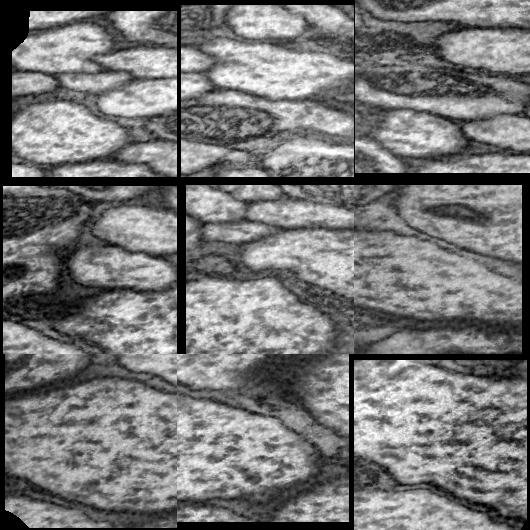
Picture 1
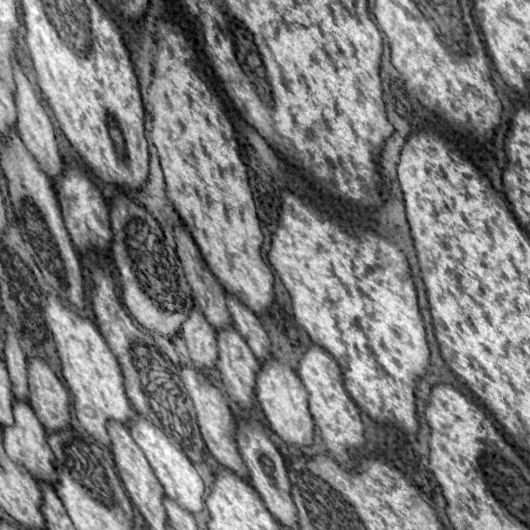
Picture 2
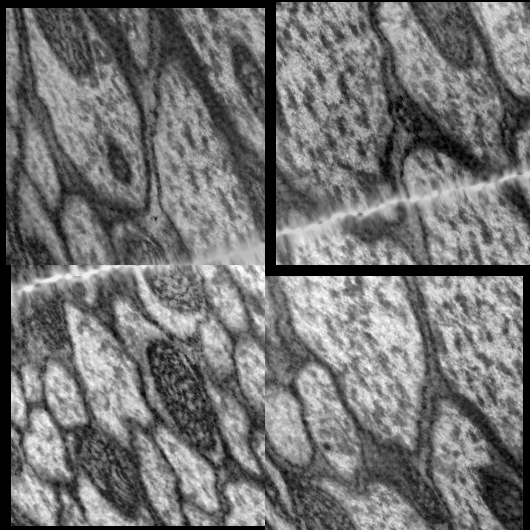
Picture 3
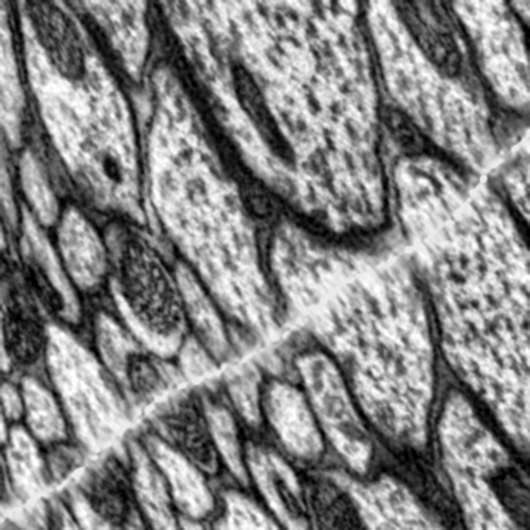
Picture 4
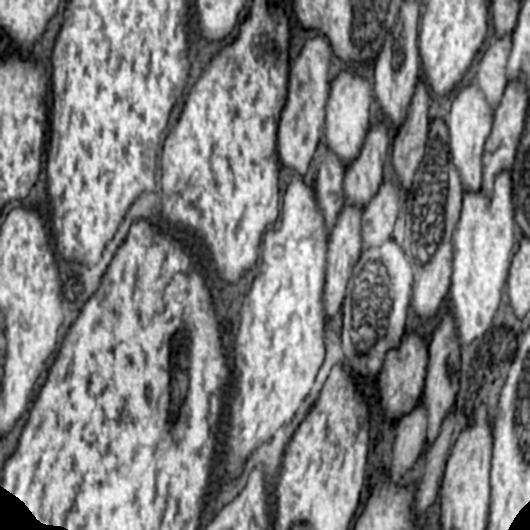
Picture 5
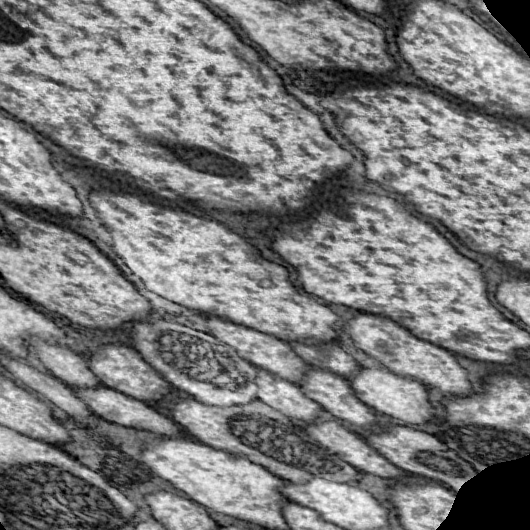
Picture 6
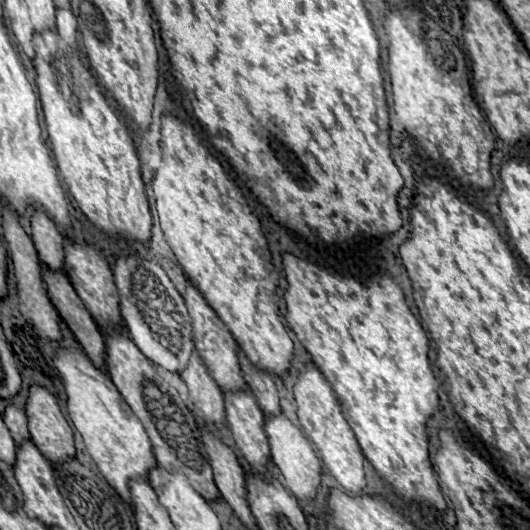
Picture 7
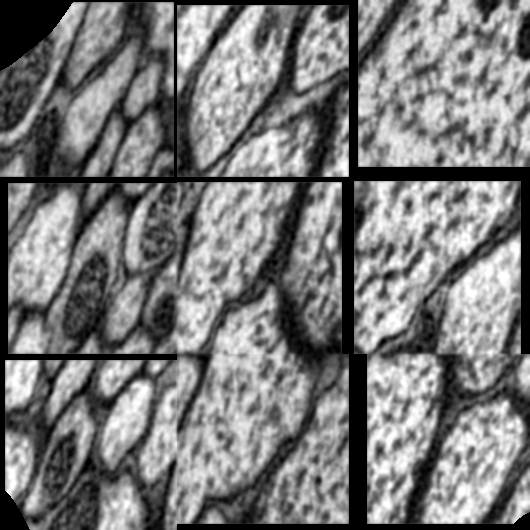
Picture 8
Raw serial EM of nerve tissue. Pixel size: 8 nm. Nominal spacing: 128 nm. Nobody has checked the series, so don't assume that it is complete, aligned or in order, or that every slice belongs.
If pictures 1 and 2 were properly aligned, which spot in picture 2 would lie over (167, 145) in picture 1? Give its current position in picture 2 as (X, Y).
(203, 423)

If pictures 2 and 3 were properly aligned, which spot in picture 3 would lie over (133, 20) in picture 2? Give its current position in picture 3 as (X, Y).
(133, 30)

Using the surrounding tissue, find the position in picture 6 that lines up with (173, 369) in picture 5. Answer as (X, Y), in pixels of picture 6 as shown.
(192, 146)

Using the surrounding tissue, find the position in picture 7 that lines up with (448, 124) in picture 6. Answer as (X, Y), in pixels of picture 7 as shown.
(496, 260)

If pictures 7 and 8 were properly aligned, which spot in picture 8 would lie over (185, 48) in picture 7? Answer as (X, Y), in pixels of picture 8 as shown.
(394, 60)

